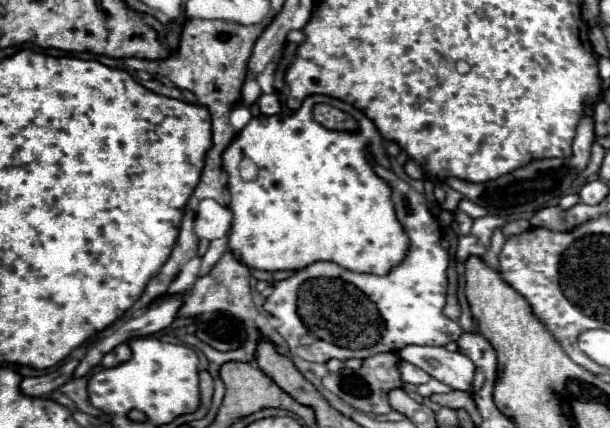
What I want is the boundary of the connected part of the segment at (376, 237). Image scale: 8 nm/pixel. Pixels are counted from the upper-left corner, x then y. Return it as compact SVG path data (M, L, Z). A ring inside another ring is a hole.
M327 95L307 97L301 109L287 117L285 115L253 117L223 153L223 169L229 177L227 189L231 195L229 209L233 213L229 247L235 259L251 269L269 271L269 273L299 271L315 261L333 261L357 273L385 275L397 263L401 263L405 259L409 239L395 217L389 185L373 173L373 167L365 157L365 147L369 149L371 139L377 139L377 137L379 137L379 131L371 123L371 119L367 119L353 105ZM315 103L333 103L337 109L347 111L359 121L359 131L355 133L327 131L325 127L315 123L311 115L311 109ZM243 155L259 167L257 179L249 183L243 181L239 175L239 163L243 161Z

